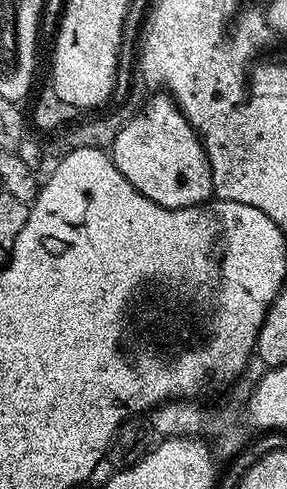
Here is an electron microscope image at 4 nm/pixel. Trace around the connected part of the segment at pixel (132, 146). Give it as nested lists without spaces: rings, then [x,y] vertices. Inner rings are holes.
[[[152,94],[137,116],[129,115],[114,138],[110,155],[126,182],[158,206],[185,208],[213,199],[212,171],[204,145],[171,95]]]

